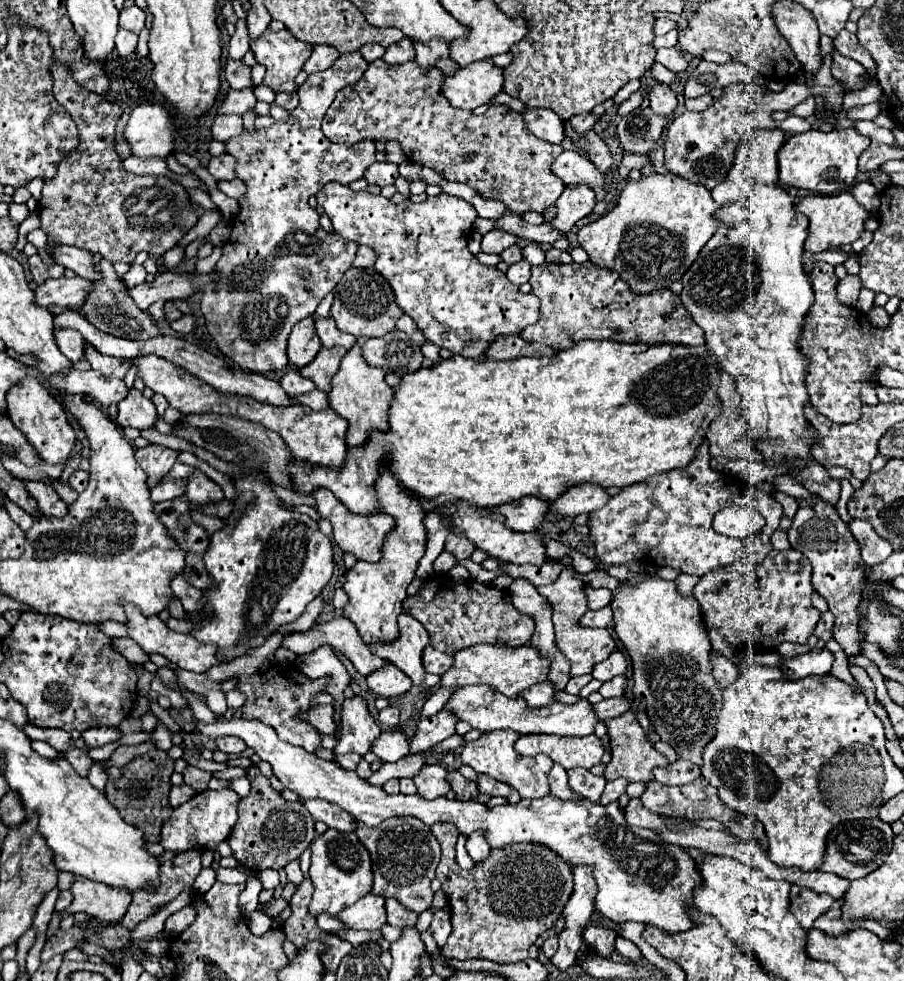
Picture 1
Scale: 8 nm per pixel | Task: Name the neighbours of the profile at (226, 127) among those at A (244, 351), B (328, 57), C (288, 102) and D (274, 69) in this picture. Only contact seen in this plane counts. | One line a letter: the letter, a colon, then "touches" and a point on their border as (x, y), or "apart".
A: touches (235, 135)
B: apart
C: apart
D: apart

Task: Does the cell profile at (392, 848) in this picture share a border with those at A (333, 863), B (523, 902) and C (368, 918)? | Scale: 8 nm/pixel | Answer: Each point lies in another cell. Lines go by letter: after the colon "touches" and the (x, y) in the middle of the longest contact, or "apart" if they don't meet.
A: touches (369, 855)
B: touches (440, 849)
C: touches (377, 894)

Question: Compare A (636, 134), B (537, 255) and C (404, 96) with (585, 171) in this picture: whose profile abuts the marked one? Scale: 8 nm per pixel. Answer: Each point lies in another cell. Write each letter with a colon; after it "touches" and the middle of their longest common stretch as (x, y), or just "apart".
A: apart
B: apart
C: touches (554, 173)

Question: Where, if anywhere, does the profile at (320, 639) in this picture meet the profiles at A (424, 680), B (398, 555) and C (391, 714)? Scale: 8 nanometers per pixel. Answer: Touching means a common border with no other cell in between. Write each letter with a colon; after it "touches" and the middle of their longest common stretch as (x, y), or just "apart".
A: touches (377, 654)
B: touches (356, 628)
C: apart

